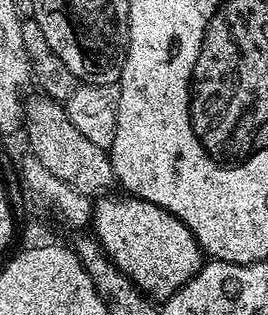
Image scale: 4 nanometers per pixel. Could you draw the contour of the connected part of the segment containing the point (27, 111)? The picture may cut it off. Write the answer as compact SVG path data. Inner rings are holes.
M42 93L30 95L26 96L23 105L23 122L21 124L22 130L24 132L27 130L27 143L31 146L28 147L30 154L35 155L37 161L41 161L41 165L45 165L45 169L49 169L49 173L53 173L53 177L57 177L61 181L65 181L65 185L77 189L77 193L88 197L99 197L110 192L116 186L110 154L104 148L93 145L93 141L87 140L78 131L77 125L73 125L69 121L67 108L60 100L51 99Z

